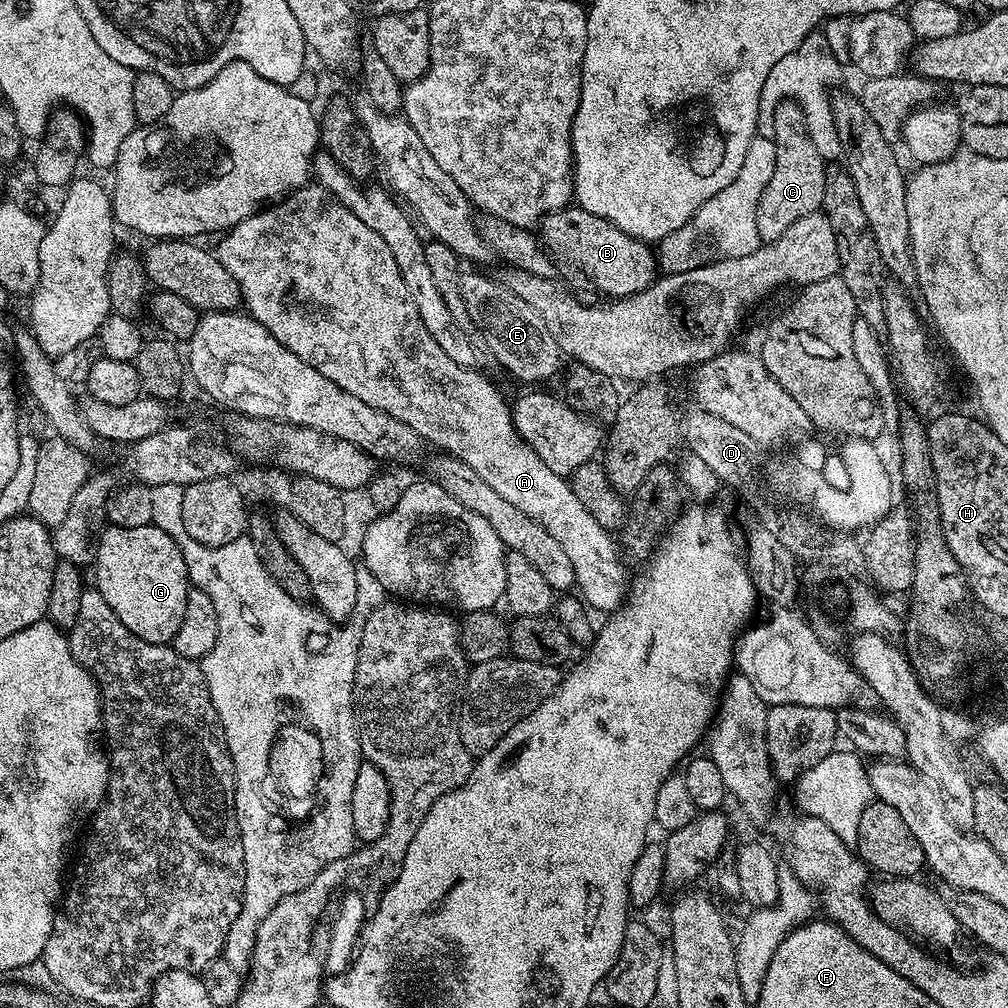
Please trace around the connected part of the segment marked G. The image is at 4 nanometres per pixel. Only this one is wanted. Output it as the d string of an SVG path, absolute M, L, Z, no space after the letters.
M153 523L134 529L108 526L96 541L95 568L94 586L110 602L110 610L122 618L122 626L151 644L171 645L186 614L190 587L178 542Z

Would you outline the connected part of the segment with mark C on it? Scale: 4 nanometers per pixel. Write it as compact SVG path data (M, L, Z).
M782 100L770 117L772 132L770 138L776 144L776 161L774 175L766 182L766 190L762 190L762 198L758 202L756 221L761 241L777 240L798 218L806 218L812 212L821 211L826 190L826 178L829 169L822 154L814 142L810 142L810 134L804 125L804 115L793 100Z

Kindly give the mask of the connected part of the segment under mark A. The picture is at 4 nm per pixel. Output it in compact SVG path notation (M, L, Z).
M305 186L293 192L283 202L273 203L271 206L255 212L253 216L246 218L240 224L227 229L223 233L222 239L224 241L217 247L215 246L214 253L225 270L233 275L235 282L240 287L240 298L247 315L252 316L262 326L266 326L266 330L282 346L286 346L286 350L290 350L302 362L306 362L314 370L318 370L318 374L322 374L322 378L330 378L330 382L334 382L342 390L346 390L346 394L354 394L354 398L362 398L362 402L366 402L366 406L374 406L374 410L382 410L386 414L390 414L390 418L398 418L398 422L406 422L406 426L410 426L410 430L418 433L421 440L427 442L431 447L433 444L434 447L440 448L436 450L441 453L466 462L466 466L470 466L470 470L474 470L474 474L478 474L478 478L482 478L482 482L490 485L500 497L506 498L506 502L518 506L518 510L522 510L522 514L526 514L526 518L534 518L534 522L538 522L538 526L542 526L542 530L546 530L546 534L551 534L558 541L558 546L562 546L566 558L570 558L570 566L574 566L575 587L580 588L579 595L589 609L597 608L598 611L604 612L603 614L611 614L624 603L630 591L630 576L624 573L624 564L620 561L621 549L618 547L613 533L598 526L597 520L590 515L590 510L586 510L586 506L582 506L582 502L578 502L578 494L574 494L571 483L565 477L554 474L554 470L550 470L550 466L546 466L546 462L542 462L542 458L538 458L538 454L534 454L534 450L529 444L525 444L520 439L520 435L512 425L509 401L504 401L503 394L482 373L476 372L477 370L472 368L458 366L458 362L452 361L444 353L442 346L438 346L438 342L434 342L434 338L430 338L430 330L426 330L426 326L422 326L422 318L418 318L418 306L414 306L414 301L410 298L410 290L406 290L406 282L402 279L402 270L398 270L398 262L394 262L394 254L390 254L390 246L386 246L386 242L382 242L382 238L378 238L378 234L374 234L374 230L370 230L370 226L366 226L366 222L362 222L362 218L358 218L358 214L351 212L347 206L340 203L329 192L325 192L323 188Z

